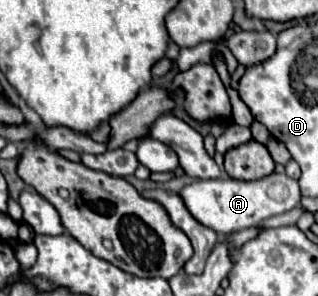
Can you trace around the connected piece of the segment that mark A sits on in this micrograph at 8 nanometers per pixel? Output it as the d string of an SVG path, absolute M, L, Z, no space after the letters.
M271 174L255 181L235 180L230 177L226 180L221 177L198 179L181 190L181 198L195 220L213 228L219 234L225 234L251 228L269 216L293 210L301 200L301 192L297 180L289 178L287 174Z

